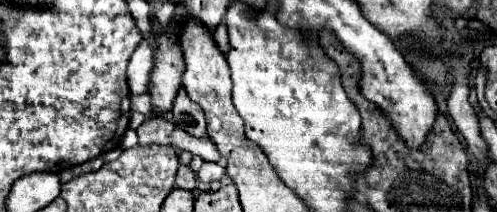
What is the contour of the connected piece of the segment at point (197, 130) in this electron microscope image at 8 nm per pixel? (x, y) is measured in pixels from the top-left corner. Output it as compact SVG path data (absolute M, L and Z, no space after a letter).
M181 86L177 92L177 98L173 102L173 120L177 122L179 128L183 128L185 132L189 132L191 136L207 136L205 132L205 114L201 110L199 104L195 104L185 88Z

